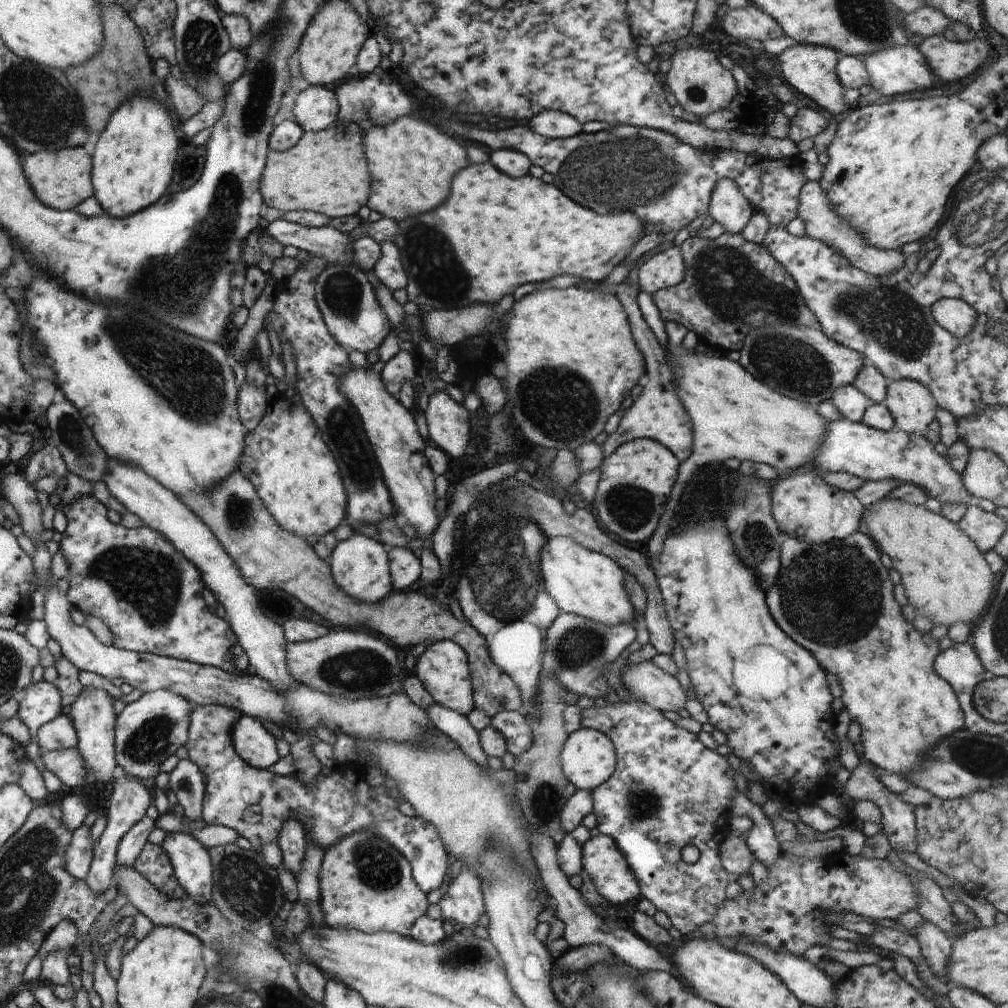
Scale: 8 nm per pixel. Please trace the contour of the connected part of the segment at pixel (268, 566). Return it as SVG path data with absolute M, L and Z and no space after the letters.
M240 469L234 470L234 474L214 484L212 488L190 492L181 500L220 540L246 584L256 590L283 590L334 627L352 628L358 623L365 624L387 641L392 641L396 648L452 640L468 656L474 708L484 711L490 717L502 711L521 711L520 688L517 688L511 676L494 664L485 638L470 623L455 618L450 610L441 606L441 602L428 598L418 590L394 590L376 604L354 600L352 596L342 592L334 582L330 564L315 553L306 539L284 530L274 520L274 516L256 494L252 482L240 474Z

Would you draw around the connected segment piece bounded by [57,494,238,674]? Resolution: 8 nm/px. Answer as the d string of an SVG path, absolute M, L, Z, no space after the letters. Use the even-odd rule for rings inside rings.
M81 494L68 504L60 503L57 510L67 518L67 527L59 543L59 550L68 564L70 588L66 596L72 607L96 616L110 628L115 647L190 660L235 674L236 669L230 660L230 648L238 643L236 635L225 619L209 611L202 597L206 586L200 571L172 546L164 534L146 525L127 529L120 523L112 523L106 515L107 508L90 494Z

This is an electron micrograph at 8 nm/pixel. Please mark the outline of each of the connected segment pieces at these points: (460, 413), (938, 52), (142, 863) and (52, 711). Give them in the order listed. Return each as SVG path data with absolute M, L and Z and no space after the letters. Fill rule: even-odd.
M444 391L430 395L426 417L428 433L436 447L440 447L448 457L462 458L470 444L471 413L464 408L463 402L457 403Z
M944 35L929 36L919 46L933 71L944 84L960 80L982 66L994 51L988 41L975 38L967 43L950 42Z
M147 841L133 867L154 884L158 892L166 894L168 898L184 900L188 895L175 877L168 854L160 848L160 845Z
M39 677L26 689L26 695L18 705L17 717L26 724L31 741L34 741L40 726L62 713L62 697L55 683L42 682Z

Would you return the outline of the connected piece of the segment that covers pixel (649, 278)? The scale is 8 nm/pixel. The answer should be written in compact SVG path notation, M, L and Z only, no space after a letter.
M678 247L658 251L649 260L639 264L638 278L640 290L653 294L672 288L684 280L684 261Z

